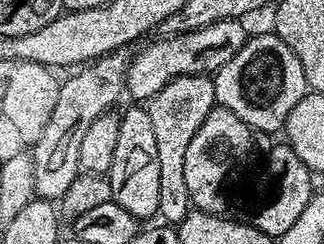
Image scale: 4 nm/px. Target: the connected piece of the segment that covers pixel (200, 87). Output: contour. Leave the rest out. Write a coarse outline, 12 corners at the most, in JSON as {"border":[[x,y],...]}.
{"border":[[207,74],[178,76],[147,99],[158,143],[159,217],[193,209],[186,151],[216,106]]}

